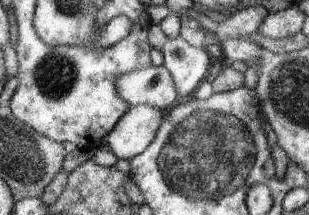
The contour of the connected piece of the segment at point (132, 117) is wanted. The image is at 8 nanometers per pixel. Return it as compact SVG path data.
M153 105L131 106L117 126L101 140L101 148L118 159L130 161L141 155L156 139L162 110Z

